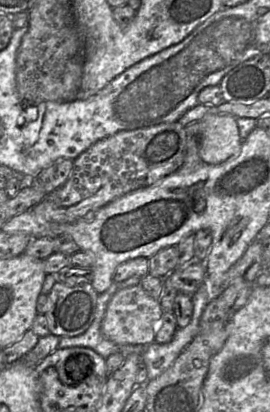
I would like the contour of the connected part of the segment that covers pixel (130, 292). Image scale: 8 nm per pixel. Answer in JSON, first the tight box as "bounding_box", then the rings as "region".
{"bounding_box":[101,284,163,345],"region":[[[141,284],[131,286],[113,295],[101,323],[101,331],[105,338],[116,344],[149,345],[155,342],[156,330],[163,314],[159,301],[150,297]]]}

